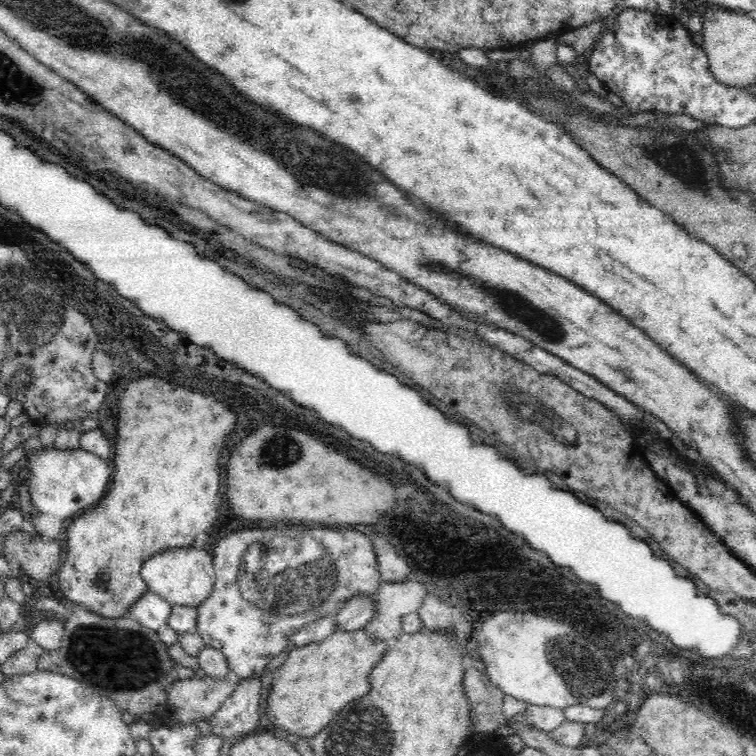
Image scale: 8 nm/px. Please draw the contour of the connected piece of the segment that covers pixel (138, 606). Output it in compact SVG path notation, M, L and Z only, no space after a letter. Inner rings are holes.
M147 591L129 611L127 617L136 619L140 625L158 630L167 624L171 616L172 605L154 592Z

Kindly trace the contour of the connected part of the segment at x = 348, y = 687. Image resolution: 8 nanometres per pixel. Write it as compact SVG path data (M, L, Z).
M337 625L332 636L328 636L326 640L322 640L318 644L312 642L306 646L295 647L289 651L286 662L273 672L274 678L272 678L273 682L267 697L267 716L270 722L280 730L289 732L291 739L314 738L346 705L370 692L370 673L374 666L382 660L384 652L389 649L390 643L374 640L365 629L344 632L337 628Z

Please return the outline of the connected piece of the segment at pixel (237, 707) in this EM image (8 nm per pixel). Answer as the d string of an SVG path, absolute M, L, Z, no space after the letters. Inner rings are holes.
M258 677L240 679L236 690L224 701L209 722L211 731L220 738L239 739L256 731L260 710L261 681Z

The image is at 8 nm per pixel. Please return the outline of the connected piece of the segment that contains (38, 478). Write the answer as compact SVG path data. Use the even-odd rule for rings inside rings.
M44 445L42 450L24 456L20 466L26 466L30 472L27 485L36 510L57 516L63 522L97 505L110 484L110 467L106 460L82 448L58 450Z

